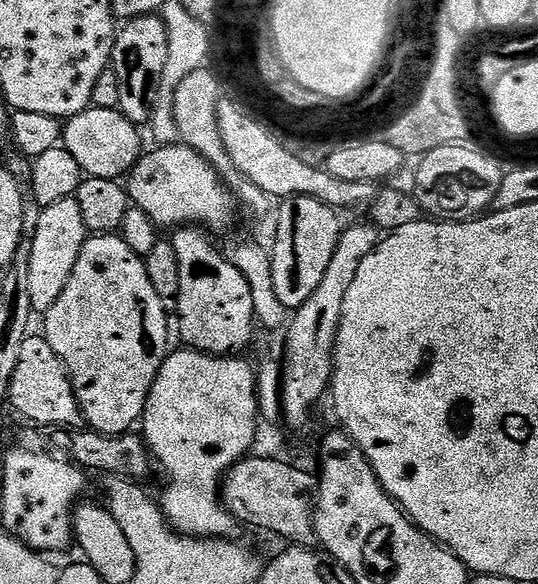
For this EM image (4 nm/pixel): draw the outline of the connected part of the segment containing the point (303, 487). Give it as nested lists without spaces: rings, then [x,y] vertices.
[[[251,454],[234,465],[222,481],[222,496],[232,517],[241,525],[249,524],[252,528],[261,528],[264,532],[273,532],[276,536],[288,540],[292,546],[308,546],[316,540],[316,491],[318,480],[315,475],[295,468],[295,463],[286,463],[270,458],[256,458]]]

